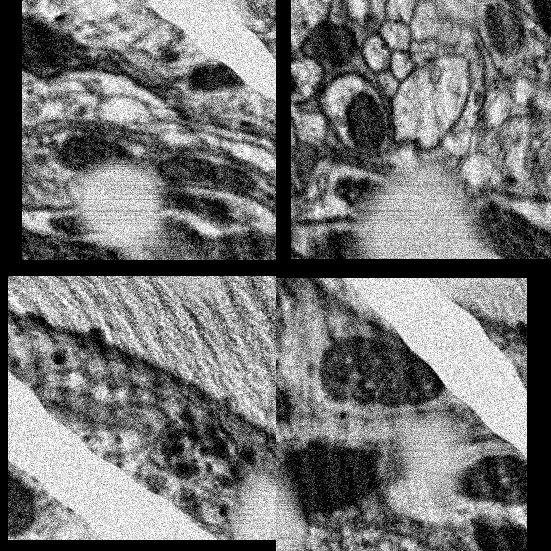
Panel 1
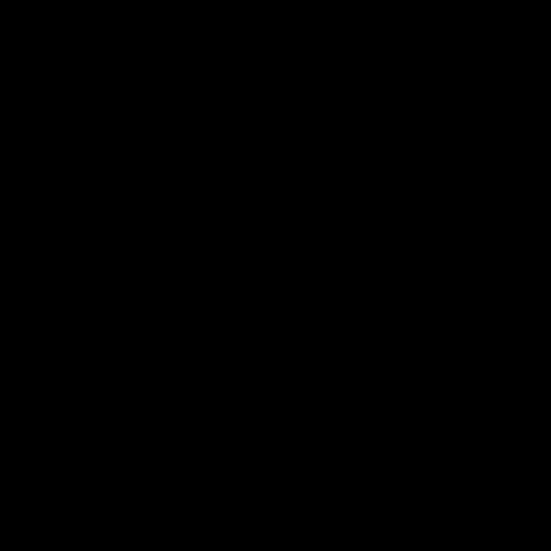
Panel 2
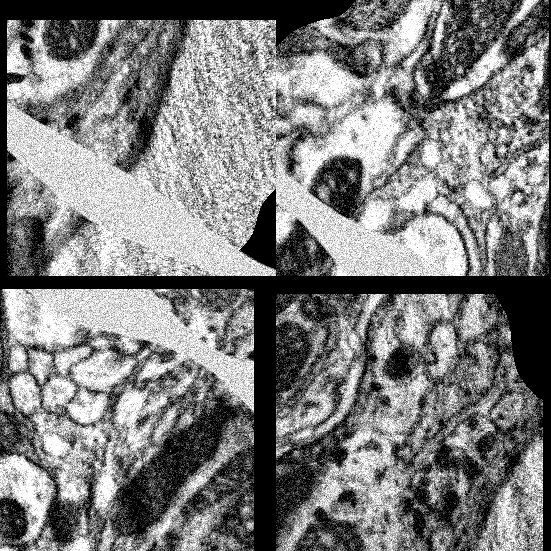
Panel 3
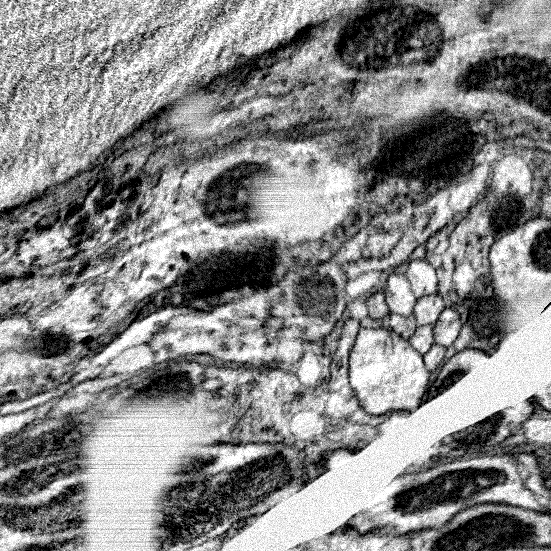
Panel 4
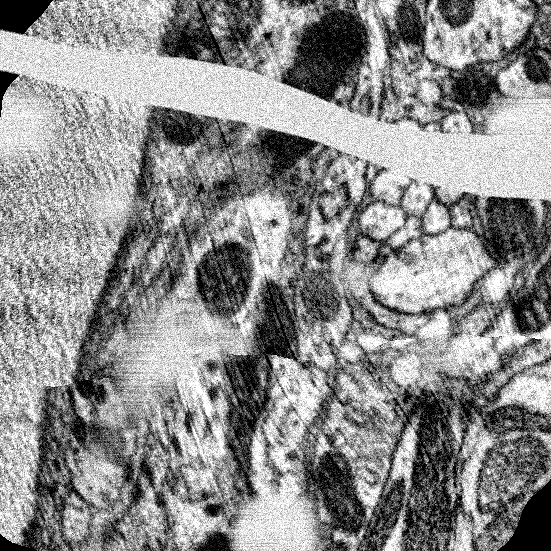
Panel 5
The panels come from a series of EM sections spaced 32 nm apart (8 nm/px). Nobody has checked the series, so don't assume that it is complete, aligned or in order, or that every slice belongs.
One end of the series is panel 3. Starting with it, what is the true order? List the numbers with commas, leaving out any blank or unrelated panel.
3, 5, 4, 1

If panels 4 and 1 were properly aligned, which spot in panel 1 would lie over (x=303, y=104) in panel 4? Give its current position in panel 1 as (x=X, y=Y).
(x=31, y=380)

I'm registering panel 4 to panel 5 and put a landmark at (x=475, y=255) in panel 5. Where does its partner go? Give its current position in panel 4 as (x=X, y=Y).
(x=412, y=391)

